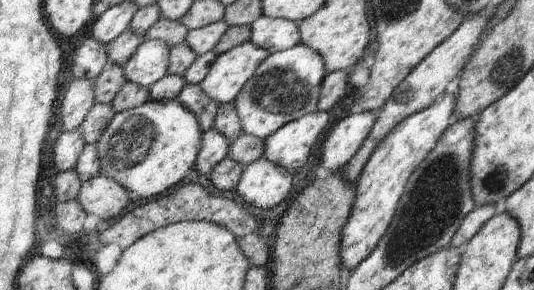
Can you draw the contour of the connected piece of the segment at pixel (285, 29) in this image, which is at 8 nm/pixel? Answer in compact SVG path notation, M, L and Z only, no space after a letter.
M260 16L250 27L253 44L268 50L270 55L301 43L297 23L284 18Z

